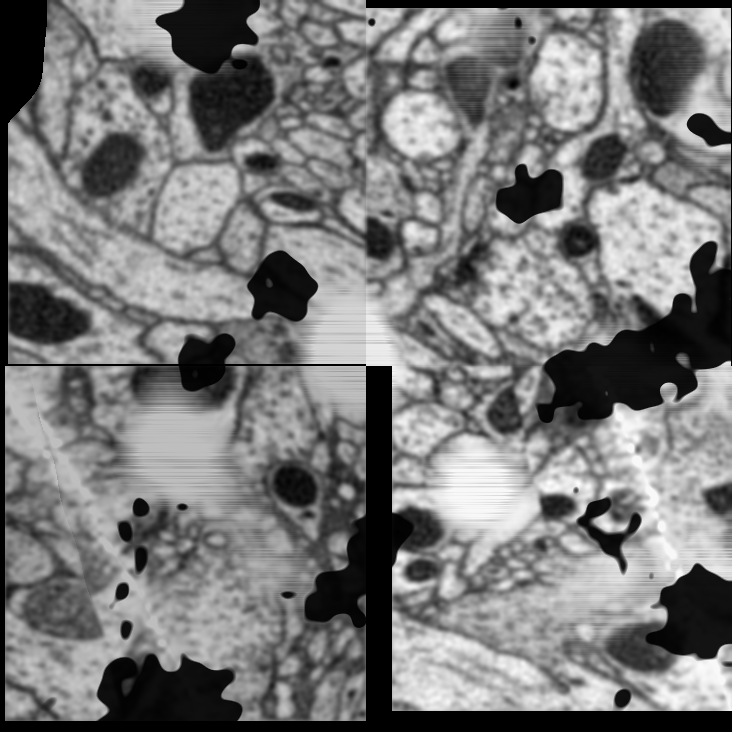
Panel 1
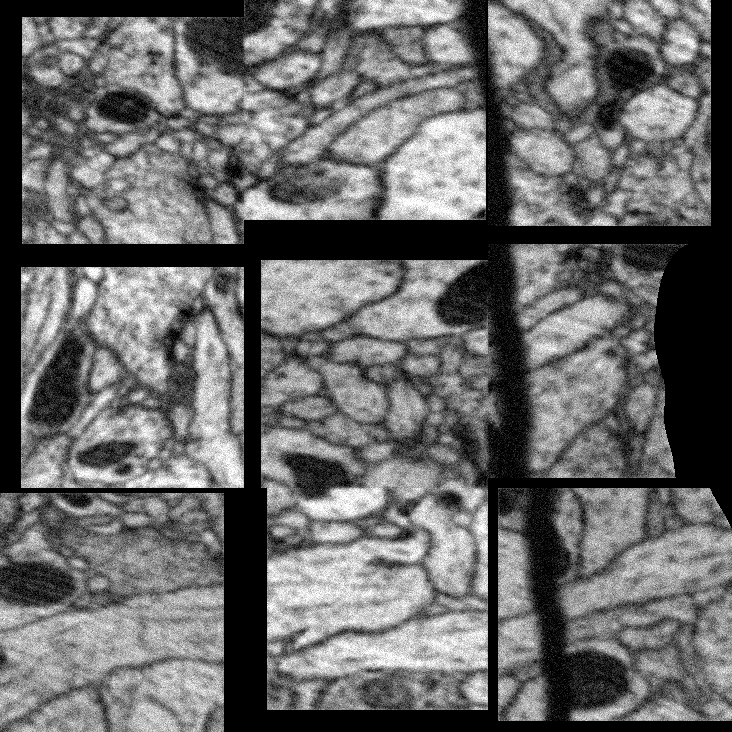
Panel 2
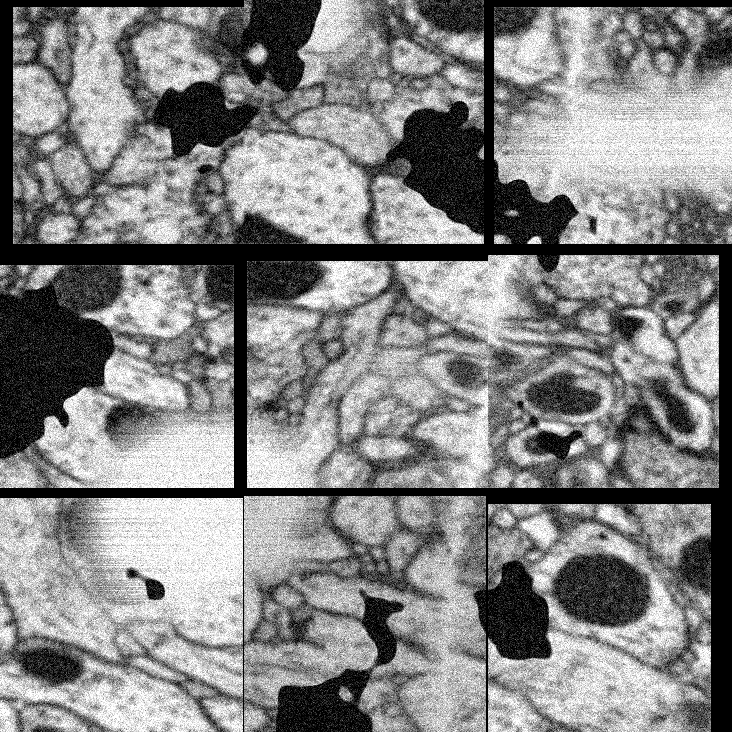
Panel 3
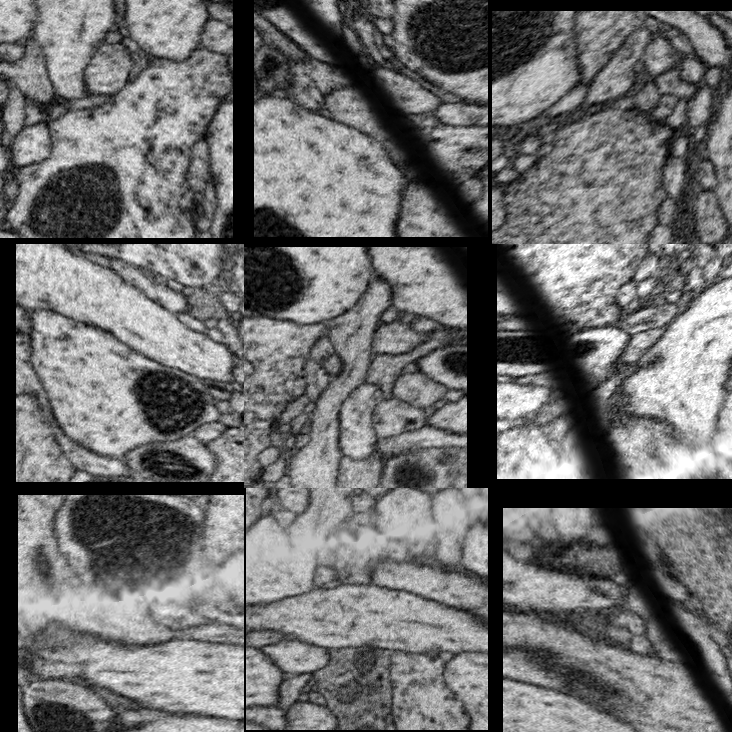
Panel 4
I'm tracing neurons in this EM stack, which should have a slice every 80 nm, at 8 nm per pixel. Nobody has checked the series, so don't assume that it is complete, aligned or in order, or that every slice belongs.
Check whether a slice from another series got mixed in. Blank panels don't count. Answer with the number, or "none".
none

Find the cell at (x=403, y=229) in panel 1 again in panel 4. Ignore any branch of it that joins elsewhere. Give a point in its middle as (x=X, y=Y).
(x=33, y=144)

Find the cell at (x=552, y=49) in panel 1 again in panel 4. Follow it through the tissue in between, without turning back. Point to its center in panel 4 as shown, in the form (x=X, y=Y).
(x=166, y=17)

